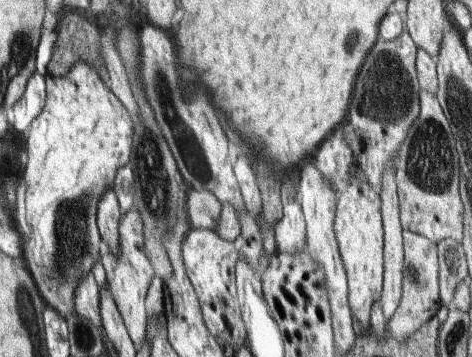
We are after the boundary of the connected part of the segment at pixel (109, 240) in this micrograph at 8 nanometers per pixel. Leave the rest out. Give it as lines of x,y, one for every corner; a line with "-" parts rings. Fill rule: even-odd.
113,187
103,193
103,197
101,197
97,207
96,222
102,237
103,246
105,248
109,247
109,251
117,255
119,253
118,227
122,214
120,213
120,205

